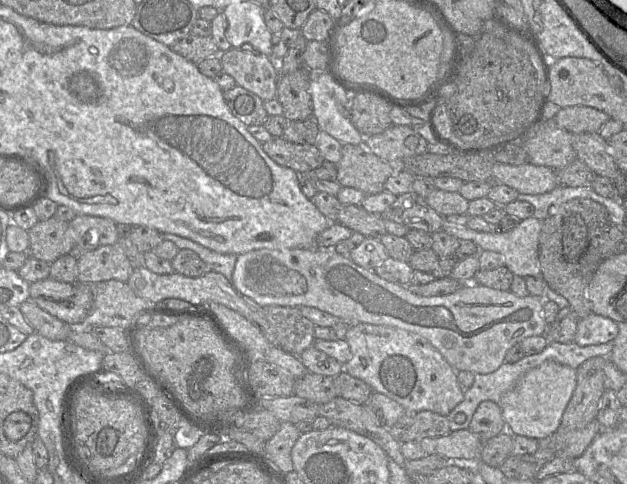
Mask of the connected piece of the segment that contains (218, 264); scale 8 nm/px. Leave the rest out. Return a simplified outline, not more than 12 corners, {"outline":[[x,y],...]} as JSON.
{"outline":[[175,234],[164,240],[190,249],[213,271],[232,278],[238,255],[217,253]]}

